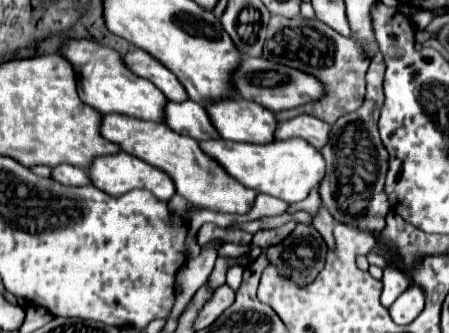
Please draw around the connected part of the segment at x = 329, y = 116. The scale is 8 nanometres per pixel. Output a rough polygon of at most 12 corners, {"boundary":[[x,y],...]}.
{"boundary":[[272,16],[262,58],[302,70],[322,98],[276,112],[328,124],[358,110],[368,54],[316,18]]}

